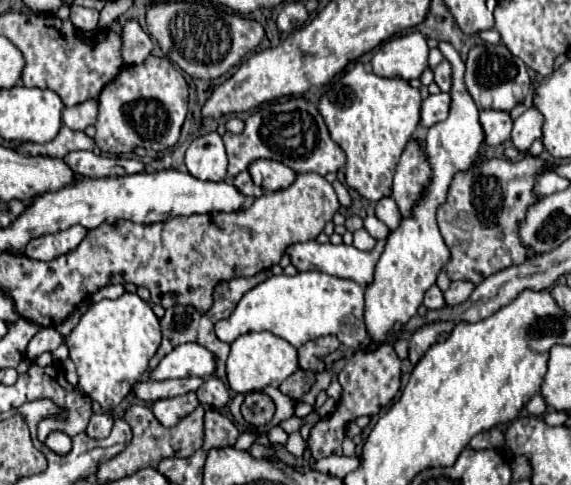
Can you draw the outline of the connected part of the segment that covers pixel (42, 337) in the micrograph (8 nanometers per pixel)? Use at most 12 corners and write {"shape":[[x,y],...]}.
{"shape":[[41,328],[27,344],[33,362],[43,352],[55,352],[63,336],[55,328]]}

